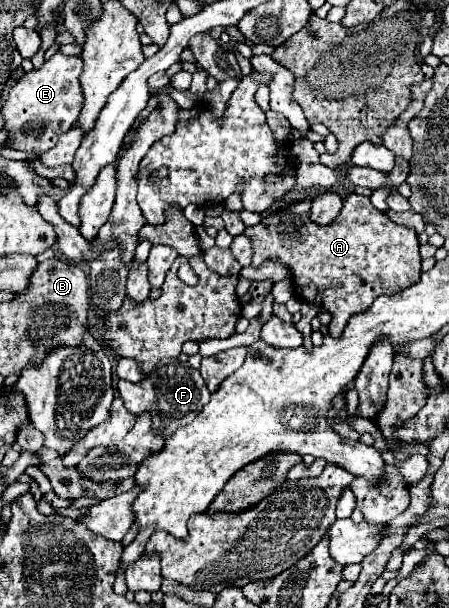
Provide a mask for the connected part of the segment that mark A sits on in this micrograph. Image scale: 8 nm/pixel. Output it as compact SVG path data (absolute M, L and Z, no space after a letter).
M348 195L336 221L320 227L310 221L310 201L300 201L270 213L262 223L246 227L244 235L252 239L252 265L276 259L286 263L294 281L296 297L324 307L332 313L328 333L338 337L356 309L368 309L382 293L392 295L414 285L420 277L418 235L414 229L392 223L382 211L370 205L364 195Z

